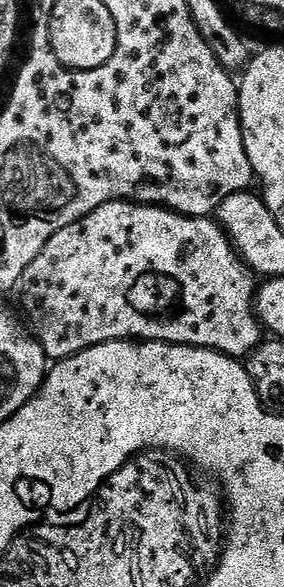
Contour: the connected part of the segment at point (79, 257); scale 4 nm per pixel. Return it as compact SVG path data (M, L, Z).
M113 200L88 214L80 222L72 222L72 226L64 226L32 258L32 266L24 270L20 281L22 304L30 315L29 327L40 347L44 349L51 361L66 360L78 352L88 350L97 344L107 344L113 340L129 340L131 342L157 342L159 344L190 344L193 348L211 348L213 352L222 352L225 356L245 358L254 351L264 339L264 329L256 315L256 277L250 267L244 263L234 245L230 243L222 225L204 216L182 216L168 208L160 208L153 204L135 204L128 200Z

